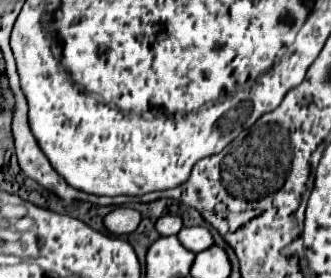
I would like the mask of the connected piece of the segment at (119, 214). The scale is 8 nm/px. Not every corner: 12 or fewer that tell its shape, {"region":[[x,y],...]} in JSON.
{"region":[[117,207],[103,217],[113,235],[135,231],[139,211]]}

